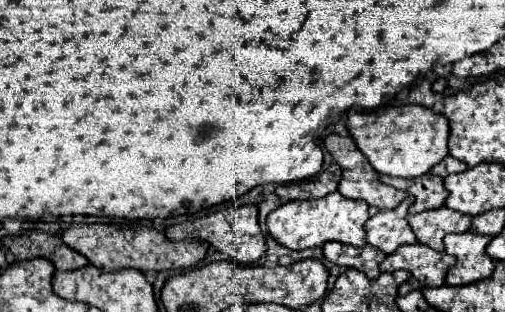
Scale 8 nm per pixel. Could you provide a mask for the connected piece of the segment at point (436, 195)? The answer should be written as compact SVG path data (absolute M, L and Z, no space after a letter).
M424 174L420 178L408 180L408 178L390 178L380 176L380 180L388 186L394 186L398 190L406 190L416 198L416 202L410 206L410 214L440 208L448 196L448 190L444 188L444 180L434 174Z

